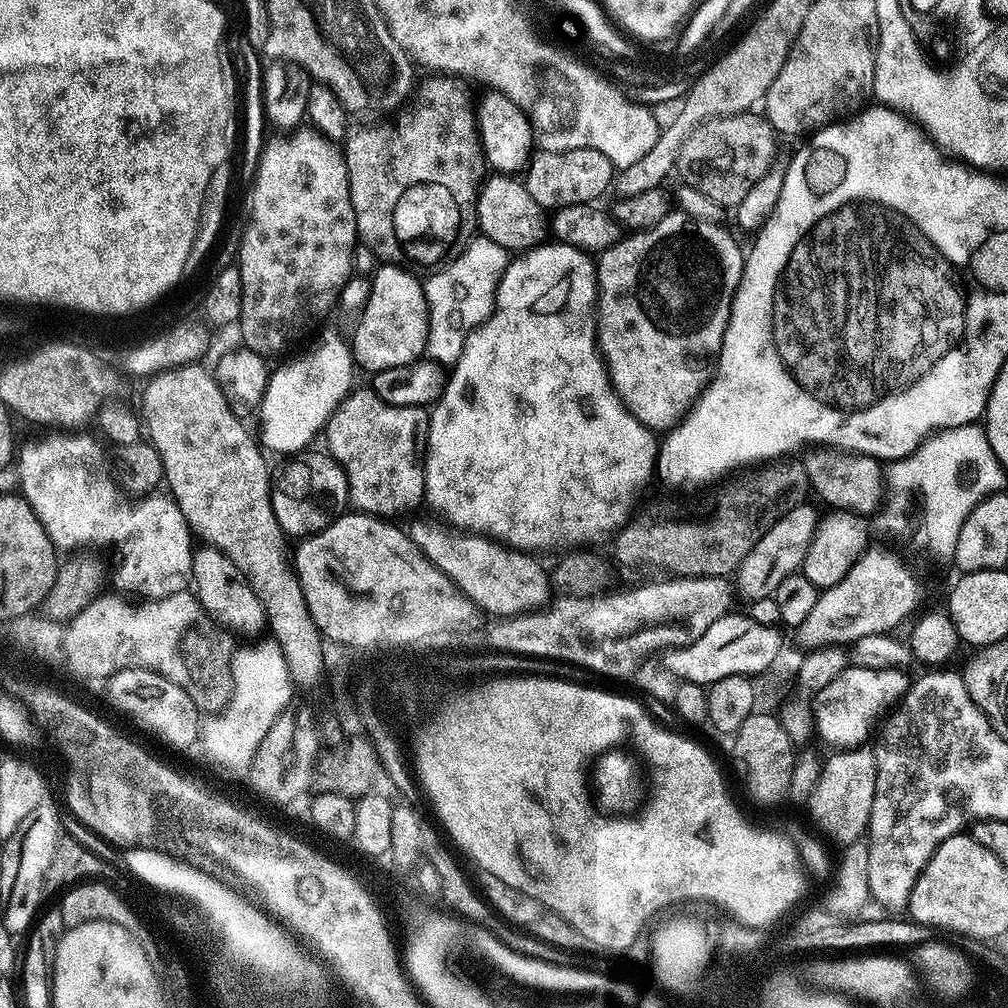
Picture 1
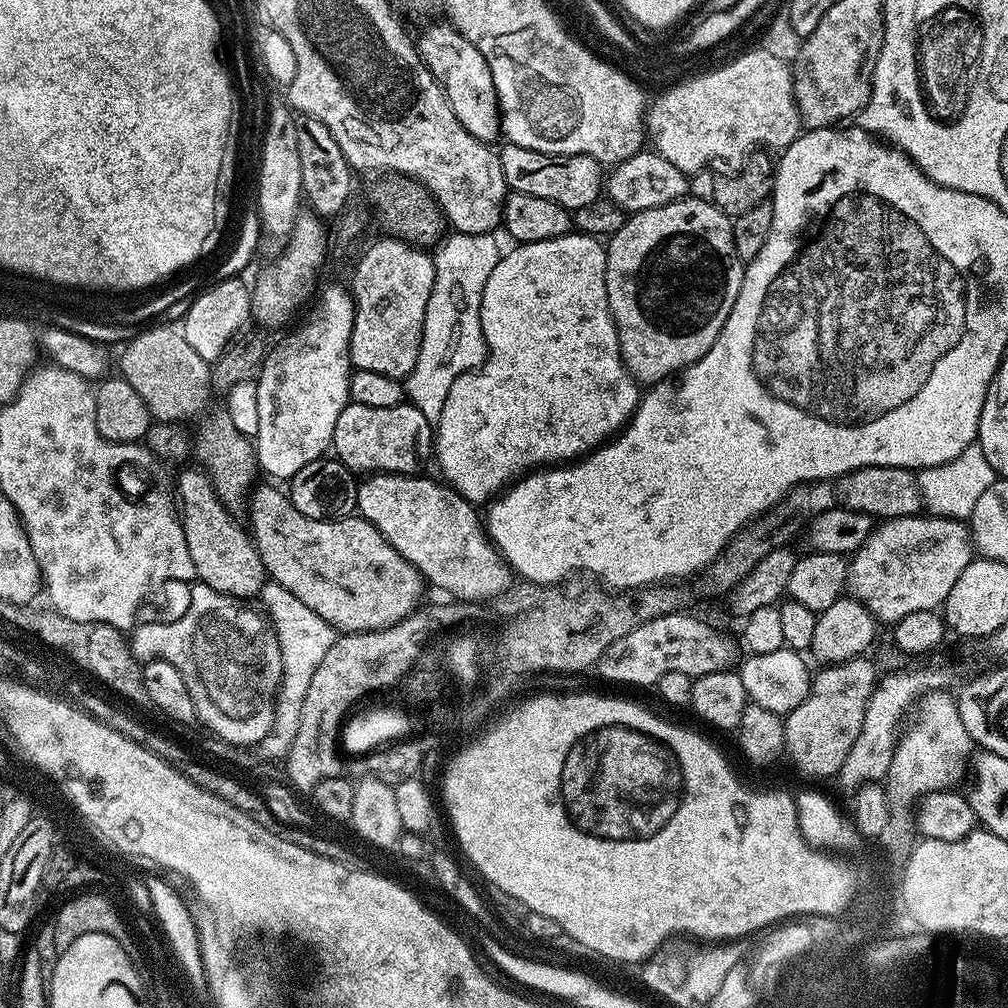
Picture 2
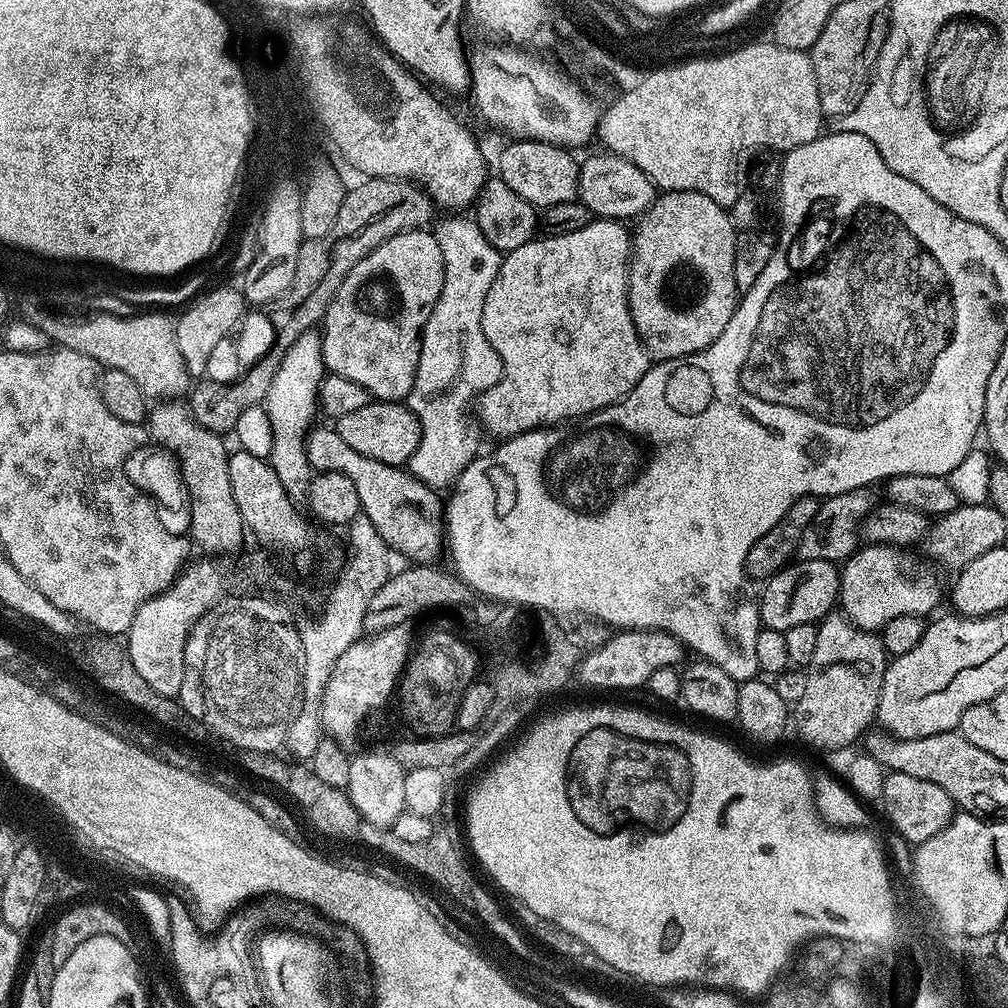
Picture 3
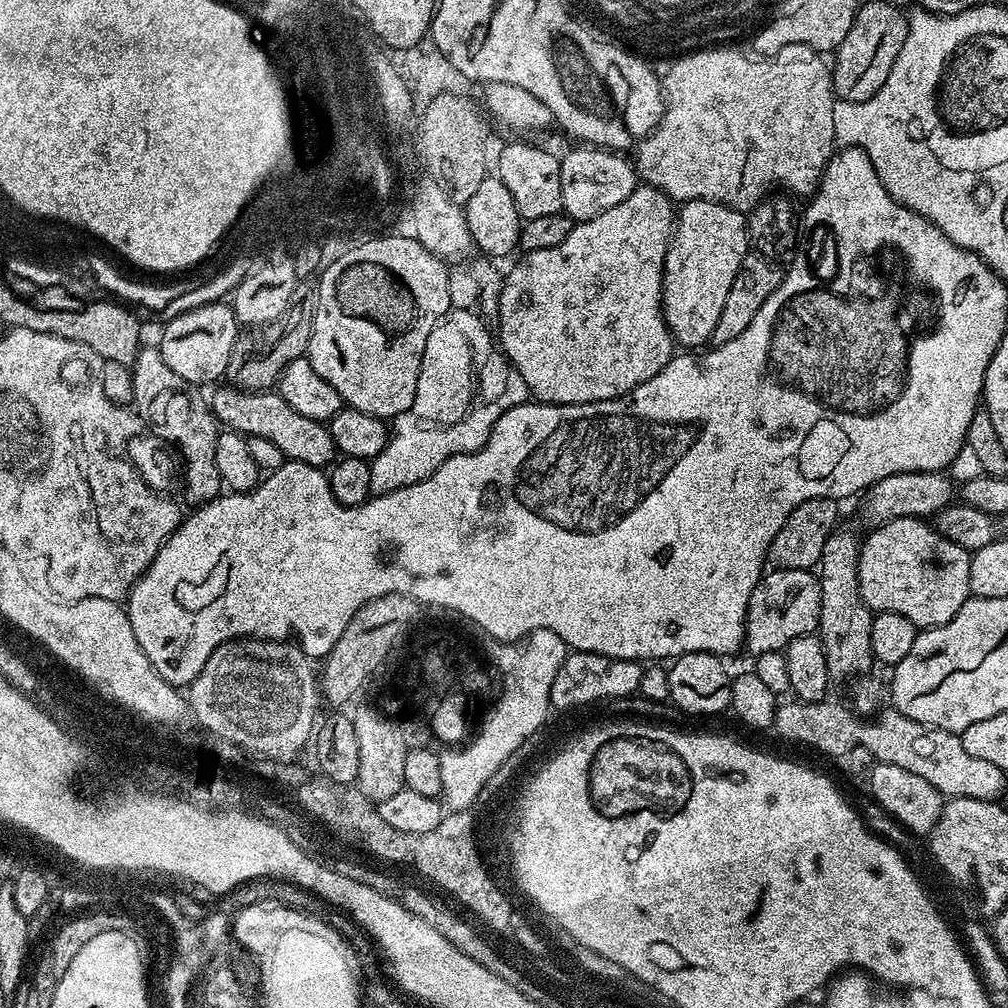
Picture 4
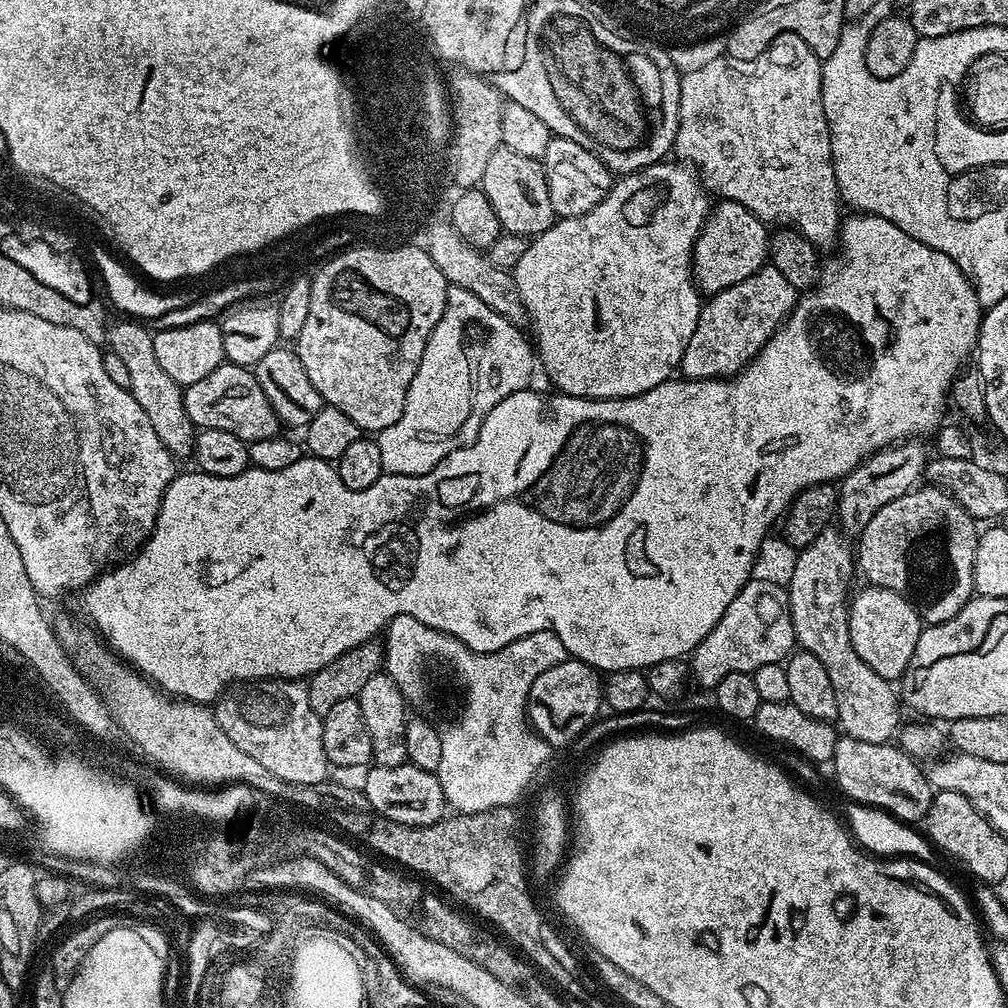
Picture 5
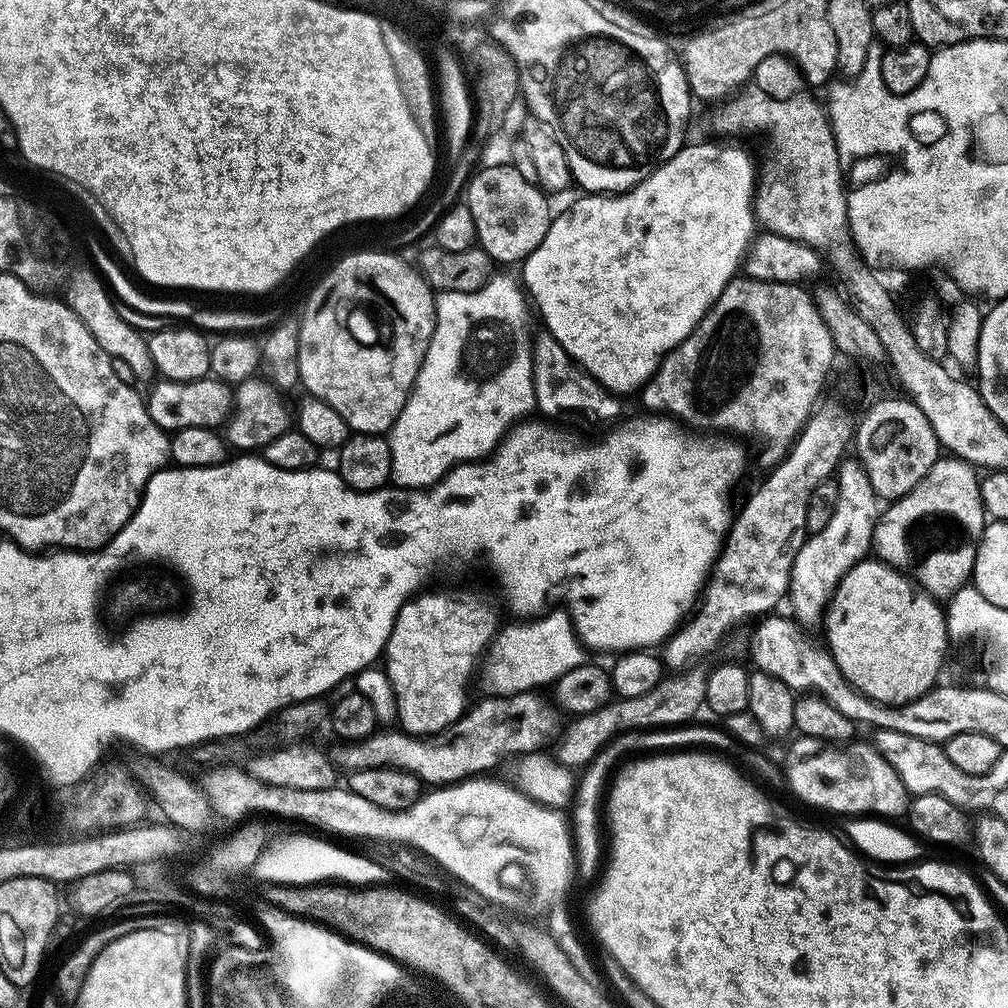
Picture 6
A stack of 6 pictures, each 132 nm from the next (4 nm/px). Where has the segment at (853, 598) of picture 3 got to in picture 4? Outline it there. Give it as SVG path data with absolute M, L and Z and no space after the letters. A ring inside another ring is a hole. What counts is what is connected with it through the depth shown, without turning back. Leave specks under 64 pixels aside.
M914 516L894 518L890 522L881 524L871 529L869 536L863 537L858 558L858 586L862 594L862 602L873 614L889 612L890 614L902 614L918 630L937 628L958 610L962 610L969 597L964 595L964 576L956 580L956 572L948 572L944 564L944 552L932 552L936 556L936 572L932 572L932 580L920 580L920 584L912 584L912 556L928 556L928 552L912 552L916 544L912 544L912 524Z

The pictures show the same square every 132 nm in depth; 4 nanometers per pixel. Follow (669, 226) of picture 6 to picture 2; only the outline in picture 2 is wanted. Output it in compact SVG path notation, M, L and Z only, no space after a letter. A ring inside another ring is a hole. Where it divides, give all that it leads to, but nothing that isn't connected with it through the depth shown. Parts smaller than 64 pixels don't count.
M573 230L567 236L550 238L542 242L516 244L513 249L513 252L505 251L501 255L498 266L494 266L490 278L486 278L486 290L482 290L480 321L488 355L475 372L467 372L454 378L454 386L450 386L450 394L446 394L446 406L442 406L440 419L434 424L434 460L440 463L441 474L439 475L474 506L487 505L509 484L529 470L536 470L541 466L559 466L565 462L575 462L587 456L593 448L598 448L601 444L613 439L627 426L632 415L636 413L636 407L640 405L642 395L641 385L624 365L618 342L618 330L610 314L610 302L606 294L607 247L597 237L586 236Z

